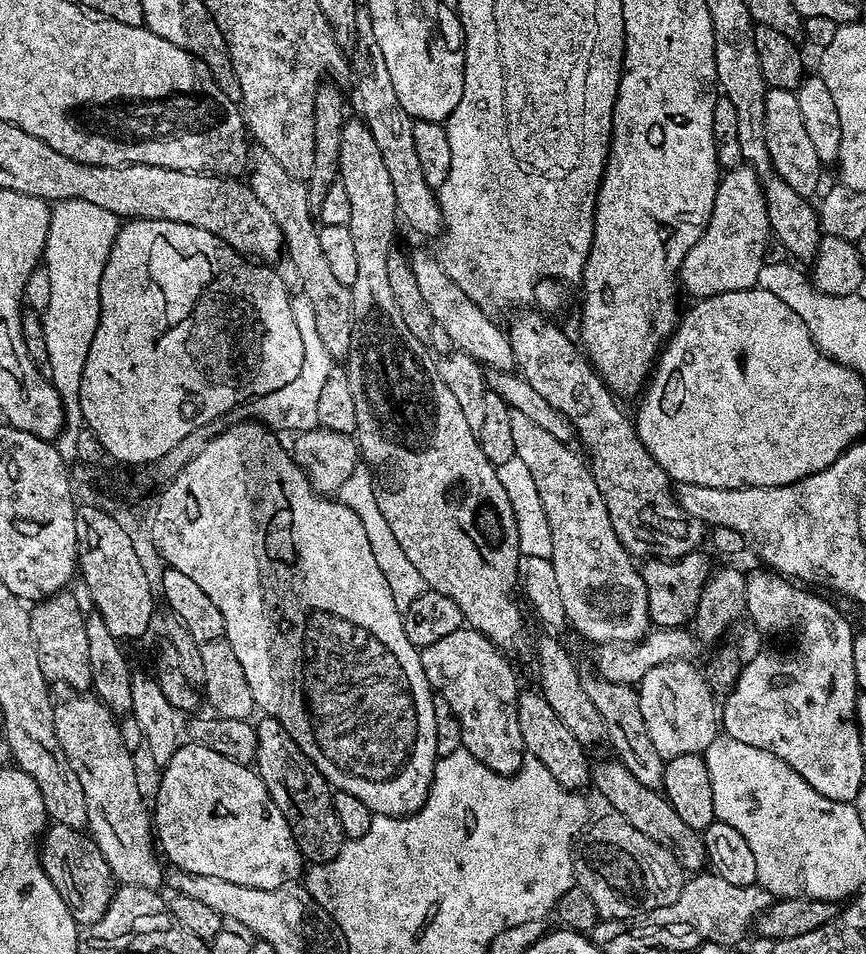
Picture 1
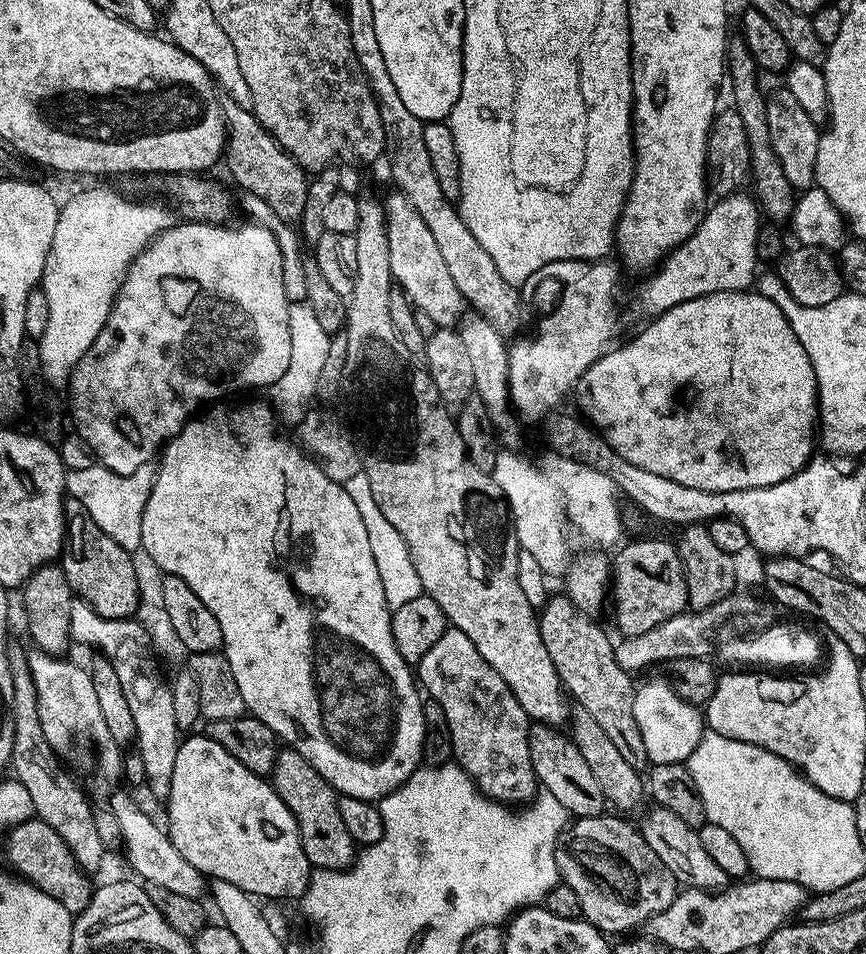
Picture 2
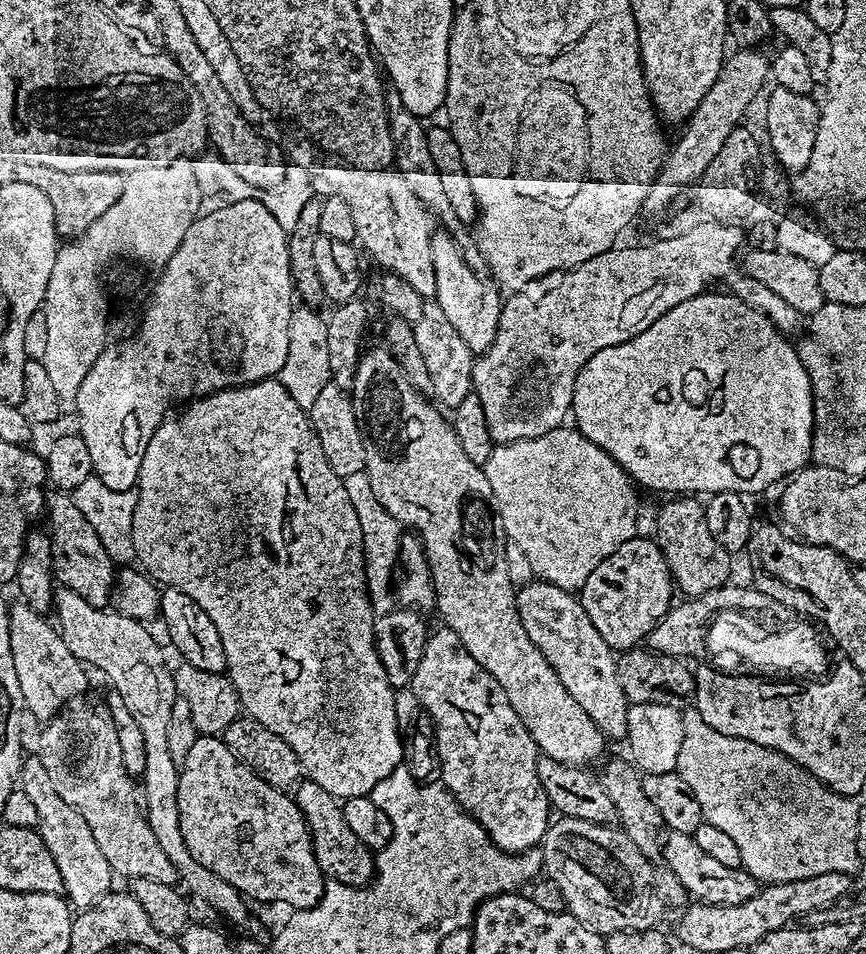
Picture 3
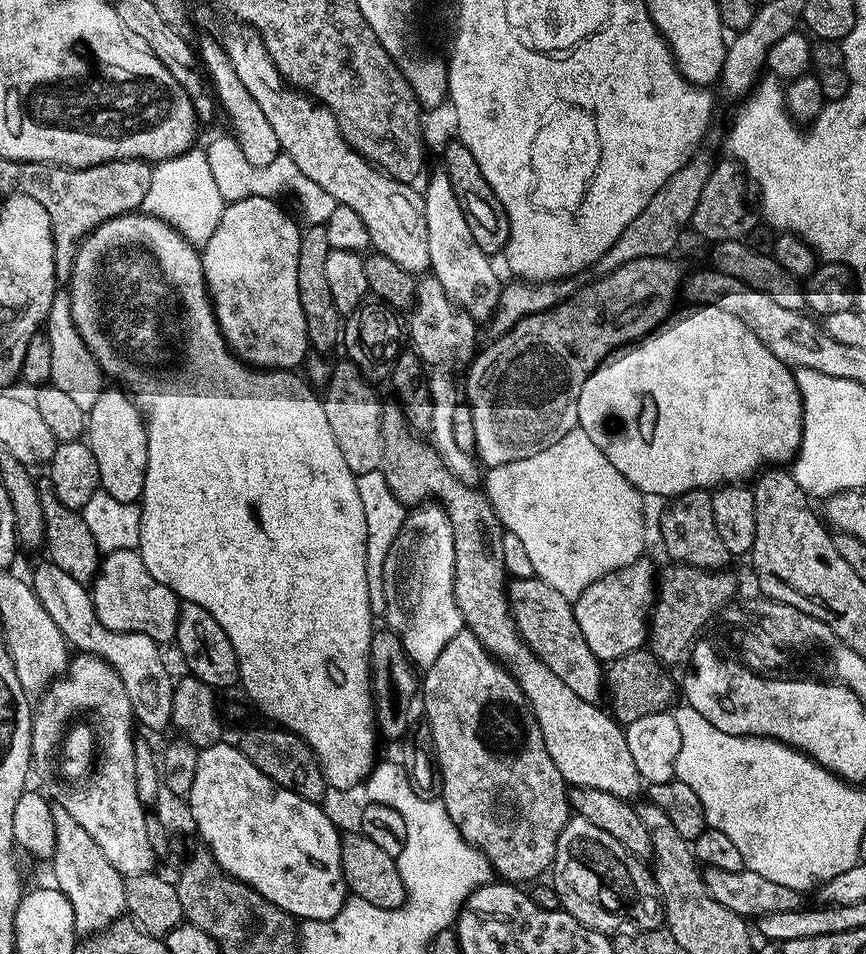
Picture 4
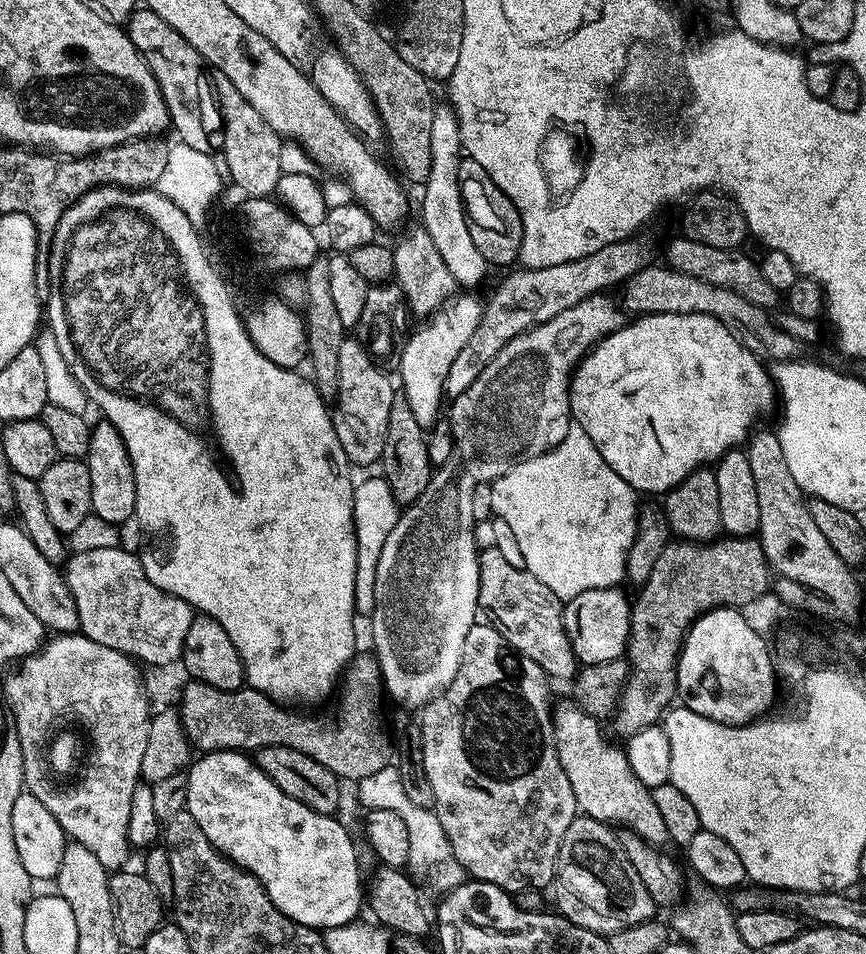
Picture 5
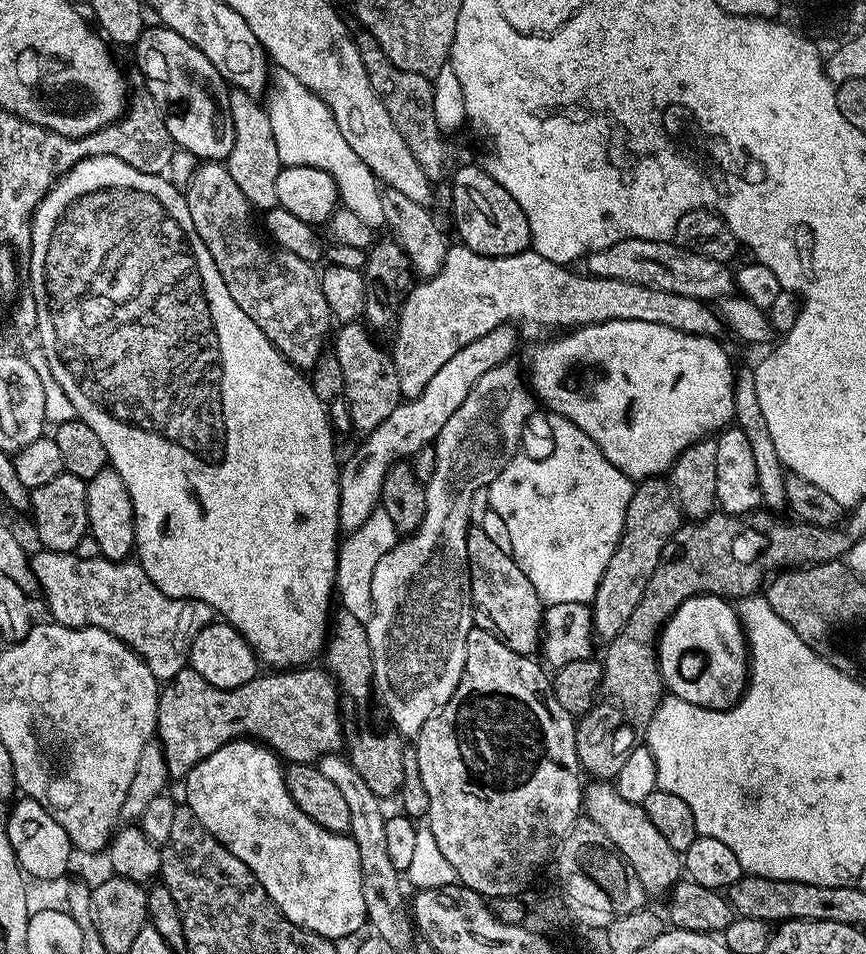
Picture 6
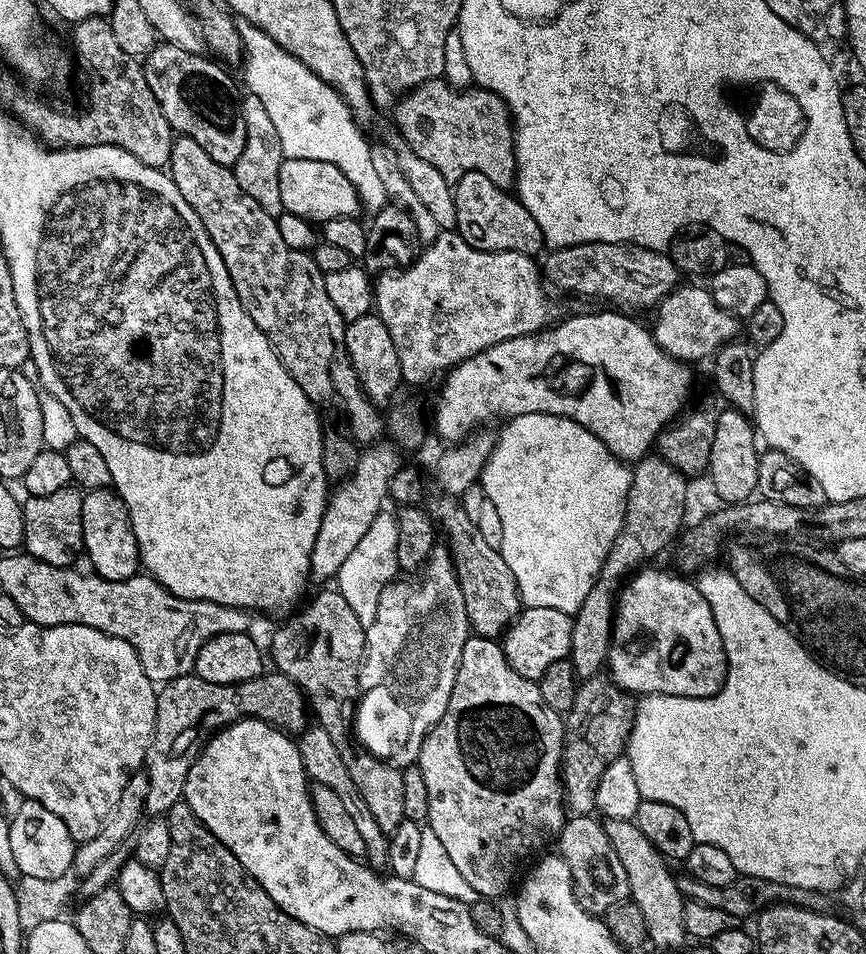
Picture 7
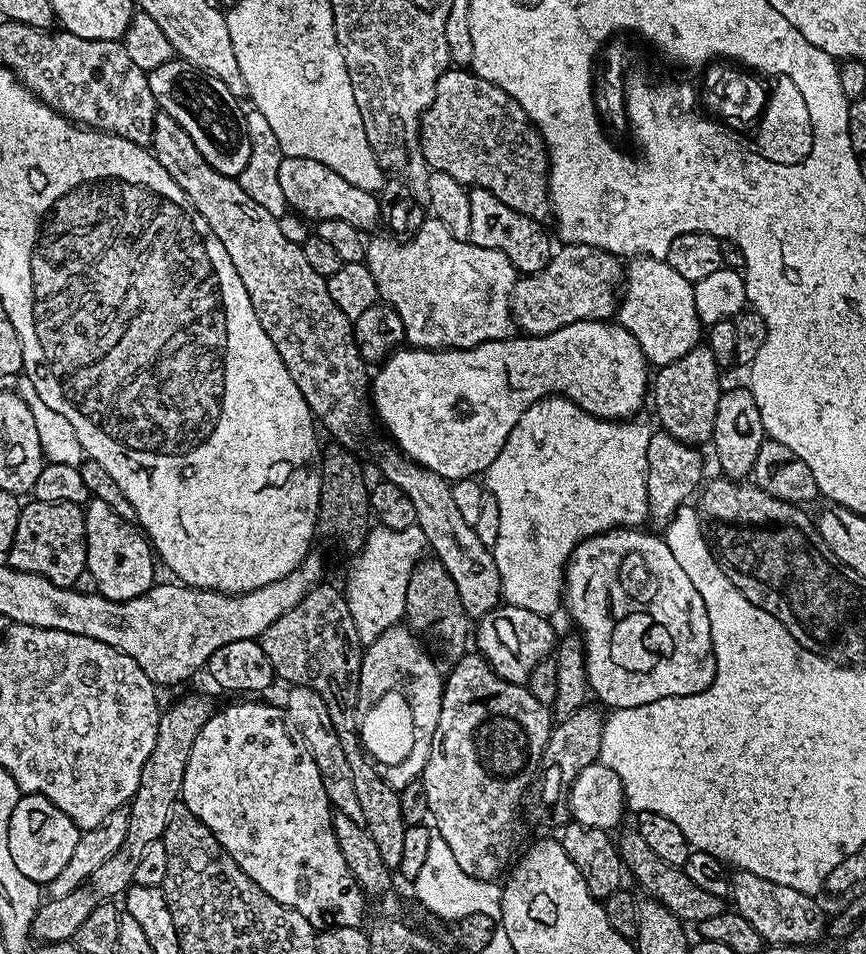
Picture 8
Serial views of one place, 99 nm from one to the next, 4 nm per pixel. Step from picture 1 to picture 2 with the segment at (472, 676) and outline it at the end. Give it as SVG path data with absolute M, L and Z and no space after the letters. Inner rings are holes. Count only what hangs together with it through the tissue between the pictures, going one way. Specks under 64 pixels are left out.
M449 627L442 634L442 638L438 638L438 642L434 642L434 646L430 646L430 650L426 650L426 654L420 659L418 680L423 691L436 699L445 712L451 755L477 789L488 799L503 802L508 806L520 806L531 801L537 795L538 781L532 768L528 745L529 718L506 686L506 682L502 682L500 675L484 661L482 654L474 650L474 642L470 642L470 638L462 634L462 630Z

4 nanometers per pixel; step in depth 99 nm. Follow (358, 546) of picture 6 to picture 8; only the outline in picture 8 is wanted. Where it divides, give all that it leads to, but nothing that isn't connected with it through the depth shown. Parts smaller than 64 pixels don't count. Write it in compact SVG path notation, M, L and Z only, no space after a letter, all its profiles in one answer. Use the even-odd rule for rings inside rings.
M417 524L406 526L406 530L390 530L373 527L364 539L359 552L351 557L352 569L348 572L348 585L342 591L348 598L350 618L358 626L361 645L373 644L386 630L397 627L405 619L406 588L416 563L425 559L429 551L426 534Z

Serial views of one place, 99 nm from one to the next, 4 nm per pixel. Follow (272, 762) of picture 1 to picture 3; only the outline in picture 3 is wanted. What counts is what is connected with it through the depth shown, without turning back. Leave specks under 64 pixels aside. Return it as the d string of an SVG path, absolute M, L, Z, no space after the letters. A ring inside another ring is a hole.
M311 778L301 779L295 785L294 799L308 817L316 854L325 877L351 888L367 888L377 873L378 860L373 849L368 848L366 842L362 842L362 838L358 838L358 834L354 834L346 822L341 801L322 790L322 786L318 786Z

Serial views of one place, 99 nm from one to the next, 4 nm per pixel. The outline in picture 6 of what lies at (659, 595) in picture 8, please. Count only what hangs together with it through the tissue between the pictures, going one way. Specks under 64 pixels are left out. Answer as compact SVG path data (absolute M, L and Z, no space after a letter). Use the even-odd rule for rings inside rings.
M695 596L678 610L674 610L664 627L660 630L660 638L656 650L656 662L660 669L660 679L671 695L679 700L690 702L703 708L732 708L748 687L748 645L744 639L744 627L740 624L737 609L732 608L723 596Z

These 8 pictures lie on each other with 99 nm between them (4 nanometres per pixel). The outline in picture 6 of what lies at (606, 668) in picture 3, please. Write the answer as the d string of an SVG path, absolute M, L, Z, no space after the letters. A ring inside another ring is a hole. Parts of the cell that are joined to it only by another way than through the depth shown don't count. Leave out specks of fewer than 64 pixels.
M479 526L468 529L466 554L470 566L470 594L474 609L474 624L478 628L486 628L495 632L510 650L523 656L532 656L542 644L542 625L544 623L545 603L540 599L538 590L530 586L530 578L522 574L522 570L511 555L504 552L490 539Z

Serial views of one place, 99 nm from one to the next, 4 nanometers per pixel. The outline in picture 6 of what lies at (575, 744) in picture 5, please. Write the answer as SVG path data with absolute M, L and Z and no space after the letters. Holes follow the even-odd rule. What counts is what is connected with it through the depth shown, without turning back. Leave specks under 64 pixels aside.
M592 782L582 792L582 812L587 819L593 820L610 838L610 842L619 850L622 859L632 867L638 882L642 882L649 897L671 892L672 887L682 878L682 856L666 842L665 836L654 827L654 822L646 814L643 804L626 802L608 782Z

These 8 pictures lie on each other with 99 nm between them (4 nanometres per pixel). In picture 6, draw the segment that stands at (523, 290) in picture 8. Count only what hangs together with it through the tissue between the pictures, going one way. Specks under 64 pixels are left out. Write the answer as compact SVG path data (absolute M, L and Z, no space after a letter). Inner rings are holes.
M630 238L614 242L614 246L606 246L597 252L588 253L586 263L586 272L590 276L634 282L705 302L719 302L737 291L733 269L725 261L688 252L679 244L667 240Z

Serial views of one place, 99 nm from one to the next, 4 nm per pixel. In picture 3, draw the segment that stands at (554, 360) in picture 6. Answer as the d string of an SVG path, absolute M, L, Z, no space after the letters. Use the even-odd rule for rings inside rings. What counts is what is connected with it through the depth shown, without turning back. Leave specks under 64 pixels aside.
M709 290L701 296L695 296L674 306L674 310L662 314L662 318L654 322L654 326L650 326L634 339L622 342L618 346L610 346L606 350L598 350L598 354L594 354L590 362L586 362L586 366L576 379L571 411L574 420L576 416L575 427L587 440L610 453L642 488L644 486L653 488L656 492L668 492L664 494L700 494L696 492L749 494L748 492L760 492L771 484L779 485L787 481L809 463L812 441L806 438L806 434L804 438L804 424L808 426L813 423L813 395L811 379L808 377L806 366L799 360L796 344L785 333L779 332L766 314L751 308L746 302L742 302L727 291L716 291L720 290Z

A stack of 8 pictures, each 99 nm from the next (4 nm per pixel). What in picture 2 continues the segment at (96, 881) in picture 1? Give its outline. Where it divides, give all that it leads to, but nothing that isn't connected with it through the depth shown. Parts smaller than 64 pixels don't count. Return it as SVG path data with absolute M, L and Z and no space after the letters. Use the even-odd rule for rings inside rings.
M39 818L21 820L20 825L10 829L3 840L4 856L8 859L7 867L15 875L21 880L29 880L38 890L62 902L62 906L66 906L66 910L70 913L79 914L82 910L86 910L86 906L92 900L94 884L84 877L87 876L85 869L77 864L70 846L66 846L62 838L58 838L56 830L46 826L46 822L42 822Z

